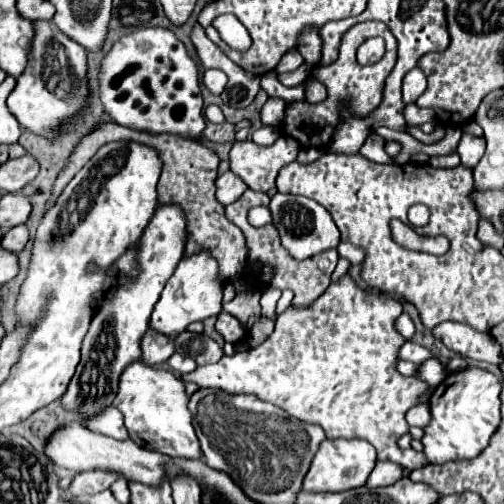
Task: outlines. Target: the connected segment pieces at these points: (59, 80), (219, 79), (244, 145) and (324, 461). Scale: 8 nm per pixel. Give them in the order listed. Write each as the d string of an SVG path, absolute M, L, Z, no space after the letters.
M37 23L37 35L33 39L33 51L29 51L29 67L17 77L17 87L7 99L9 111L19 121L21 129L31 131L45 139L57 139L69 119L81 117L89 101L87 81L87 55L85 49L71 39L65 39L53 23Z
M207 69L205 73L203 73L203 81L205 81L205 85L207 85L207 89L211 91L211 93L221 93L223 89L225 89L225 85L227 85L227 75L223 73L223 71L215 71L215 69Z
M281 136L273 145L261 147L253 141L235 141L229 153L231 171L239 175L247 187L269 191L275 187L275 177L281 167L297 159L299 141Z
M325 439L313 457L309 473L303 483L303 491L347 491L367 483L373 467L377 463L375 447L365 439Z

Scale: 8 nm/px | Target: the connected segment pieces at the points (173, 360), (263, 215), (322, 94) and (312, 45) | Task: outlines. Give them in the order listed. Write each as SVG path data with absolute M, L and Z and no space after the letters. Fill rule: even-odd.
M175 353L175 355L171 355L169 357L169 361L167 361L167 365L173 369L173 371L177 371L177 373L189 373L189 371L193 371L197 365L193 363L193 359L189 359L189 357L185 357L185 355L181 355L181 353Z
M253 207L249 211L249 223L253 227L261 227L261 225L271 223L271 211L269 211L269 207Z
M307 81L306 100L309 103L321 103L327 99L327 89L319 81Z
M305 31L305 35L301 35L301 43L297 45L299 53L303 55L303 59L311 65L317 63L317 59L321 57L321 37L317 31Z

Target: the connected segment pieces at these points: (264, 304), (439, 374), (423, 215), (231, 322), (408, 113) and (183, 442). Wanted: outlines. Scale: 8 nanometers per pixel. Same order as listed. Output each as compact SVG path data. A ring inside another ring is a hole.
M270 286L265 288L263 292L264 293L262 293L262 297L260 299L261 315L276 321L276 305L282 292L279 289Z
M429 359L423 365L419 365L419 377L427 379L429 385L437 387L446 378L446 367L438 359Z
M422 204L412 206L408 211L408 220L414 227L420 227L427 224L430 217L429 209Z
M225 311L219 313L217 331L219 331L219 333L223 335L223 339L229 341L229 343L239 343L239 341L245 341L245 337L247 337L247 333L245 333L245 329L241 327L239 319L235 319L233 315L229 315L229 313L225 313Z
M407 105L405 107L405 119L407 119L407 125L423 125L427 121L431 121L435 117L433 109L421 109L417 105Z
M141 361L131 363L119 379L119 389L113 405L123 413L129 437L149 451L157 451L169 457L199 459L201 447L191 425L191 413L187 409L189 395L185 393L183 381L173 373L157 367L143 365Z

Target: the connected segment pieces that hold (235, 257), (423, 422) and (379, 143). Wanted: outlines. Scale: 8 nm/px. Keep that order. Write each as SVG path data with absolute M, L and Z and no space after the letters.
M117 123L99 125L75 149L73 159L69 159L69 167L65 167L65 171L59 175L59 179L53 187L55 195L53 195L51 203L59 197L59 193L73 179L73 175L91 159L91 155L95 155L97 149L101 145L109 143L109 141L135 141L135 143L151 145L159 151L161 161L163 161L163 173L161 173L159 187L157 187L159 203L161 205L163 203L179 203L185 209L185 213L187 213L187 233L189 233L185 255L193 255L193 253L199 253L199 251L211 251L219 259L219 271L221 271L221 277L225 277L225 279L231 279L239 271L239 267L243 269L243 263L247 259L245 237L243 237L241 229L225 217L225 207L215 197L215 179L217 179L219 157L213 149L205 147L199 141L183 139L179 135L153 135L153 133L129 129L129 127L123 127L123 125L117 125Z
M421 405L421 407L413 407L409 413L407 413L407 421L411 427L427 427L429 421L431 421L431 411L427 405Z
M371 133L363 147L361 147L360 154L371 161L375 161L375 163L389 163L389 165L393 165L395 159L387 155L385 143L387 143L387 141L385 141L383 137L377 133Z

